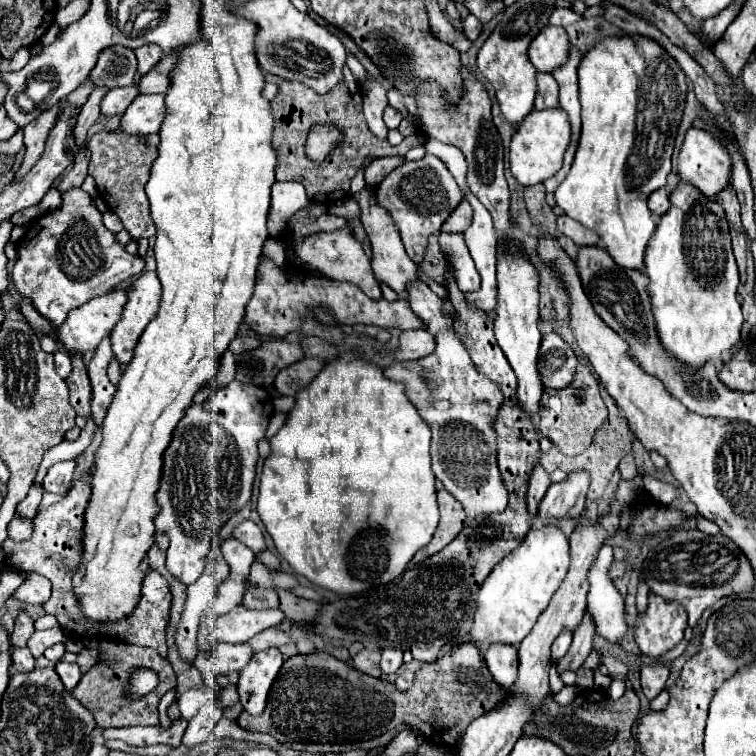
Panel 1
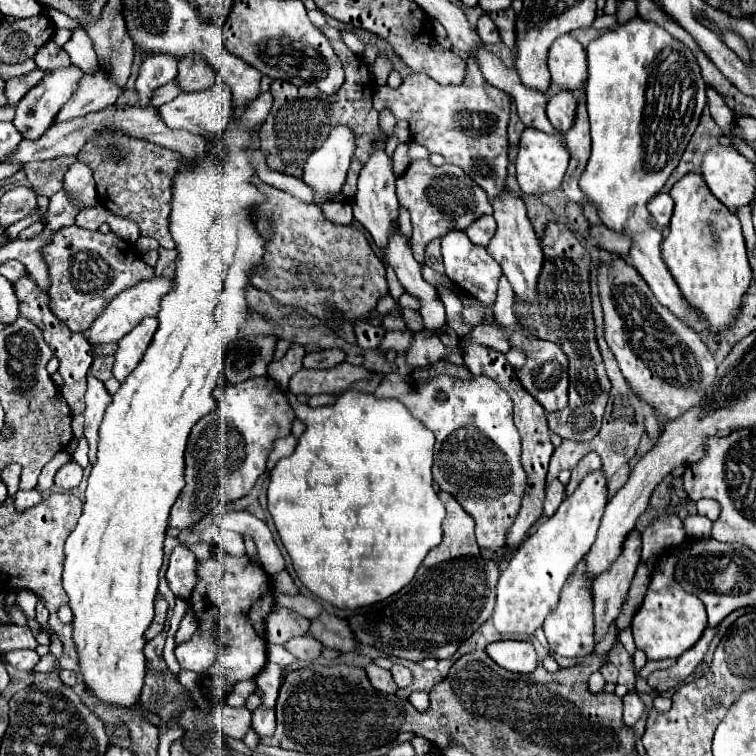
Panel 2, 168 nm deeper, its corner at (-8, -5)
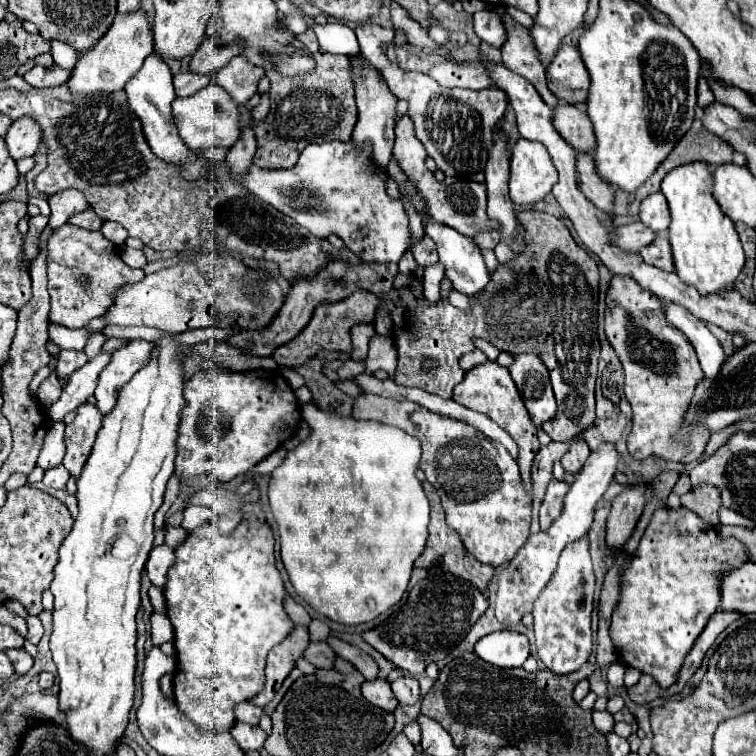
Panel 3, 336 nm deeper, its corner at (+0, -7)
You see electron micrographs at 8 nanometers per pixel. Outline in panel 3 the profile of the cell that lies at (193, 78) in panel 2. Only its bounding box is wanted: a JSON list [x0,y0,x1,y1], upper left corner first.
[191,39,243,73]

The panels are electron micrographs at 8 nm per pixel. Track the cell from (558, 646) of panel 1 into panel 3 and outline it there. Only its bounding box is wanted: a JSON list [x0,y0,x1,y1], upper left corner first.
[533,537,595,675]

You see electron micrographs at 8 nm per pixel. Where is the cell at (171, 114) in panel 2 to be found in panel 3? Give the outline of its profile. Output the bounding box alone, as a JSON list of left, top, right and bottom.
[173,83,241,151]

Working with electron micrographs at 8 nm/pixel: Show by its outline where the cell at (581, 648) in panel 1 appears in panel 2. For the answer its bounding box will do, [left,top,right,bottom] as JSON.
[593,531,641,641]

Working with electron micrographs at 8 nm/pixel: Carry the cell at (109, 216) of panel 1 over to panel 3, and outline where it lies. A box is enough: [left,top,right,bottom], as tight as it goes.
[67,207,103,229]

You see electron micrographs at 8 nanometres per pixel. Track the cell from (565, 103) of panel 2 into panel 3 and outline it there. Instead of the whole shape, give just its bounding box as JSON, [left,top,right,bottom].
[555,105,595,153]

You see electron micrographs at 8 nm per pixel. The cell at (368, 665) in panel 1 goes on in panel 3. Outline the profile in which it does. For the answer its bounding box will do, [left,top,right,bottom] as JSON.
[363,679,399,713]

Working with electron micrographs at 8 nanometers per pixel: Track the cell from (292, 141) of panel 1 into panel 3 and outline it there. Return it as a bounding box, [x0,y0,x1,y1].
[251,27,357,169]

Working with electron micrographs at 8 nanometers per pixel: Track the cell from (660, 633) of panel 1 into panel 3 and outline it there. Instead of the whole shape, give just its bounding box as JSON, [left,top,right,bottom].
[611,507,749,689]

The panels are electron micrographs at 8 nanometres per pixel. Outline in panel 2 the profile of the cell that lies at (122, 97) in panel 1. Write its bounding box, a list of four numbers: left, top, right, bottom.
[151,83,179,107]

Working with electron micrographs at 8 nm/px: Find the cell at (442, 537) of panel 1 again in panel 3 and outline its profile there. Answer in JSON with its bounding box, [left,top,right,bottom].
[415,481,495,593]

